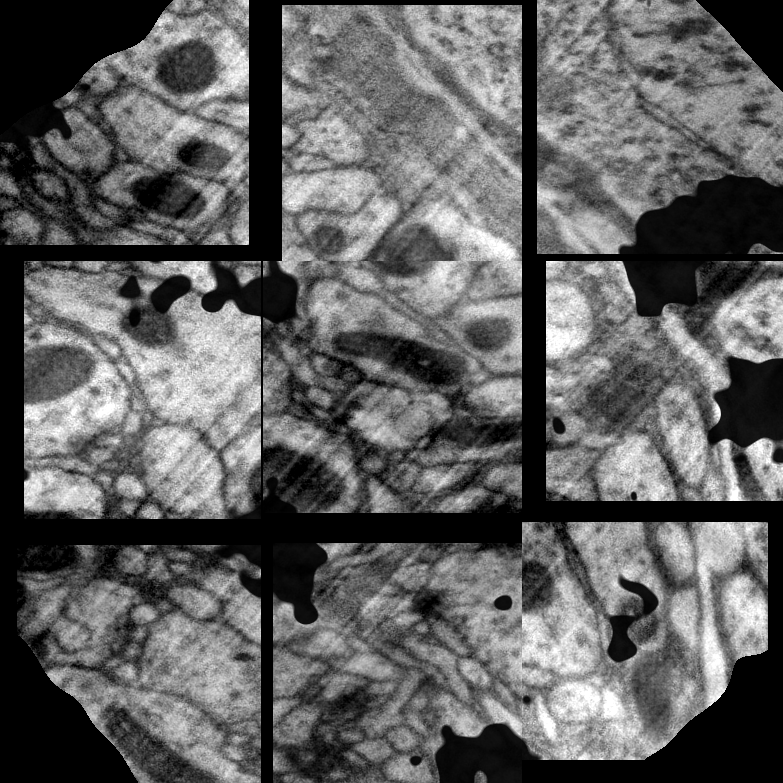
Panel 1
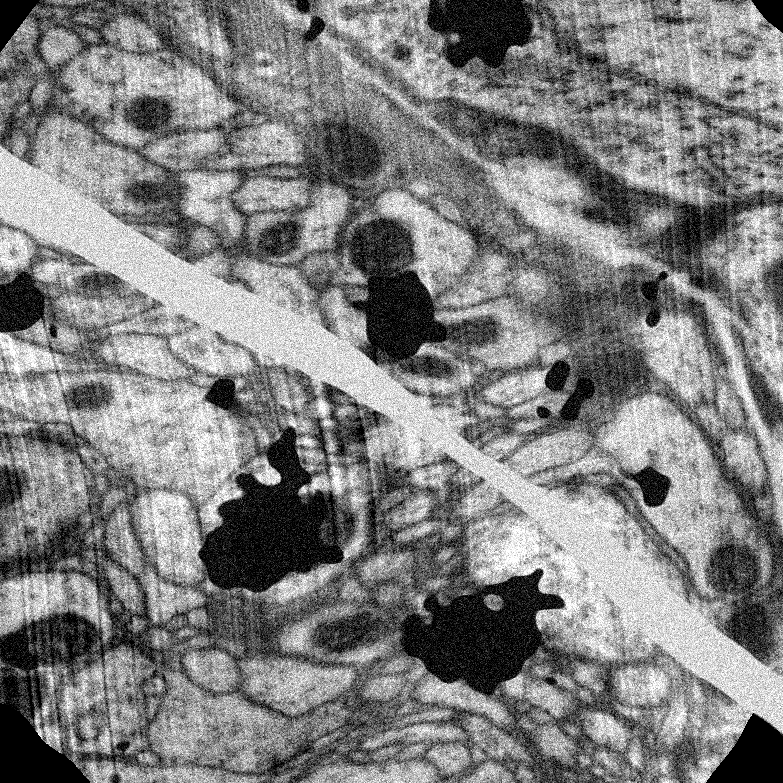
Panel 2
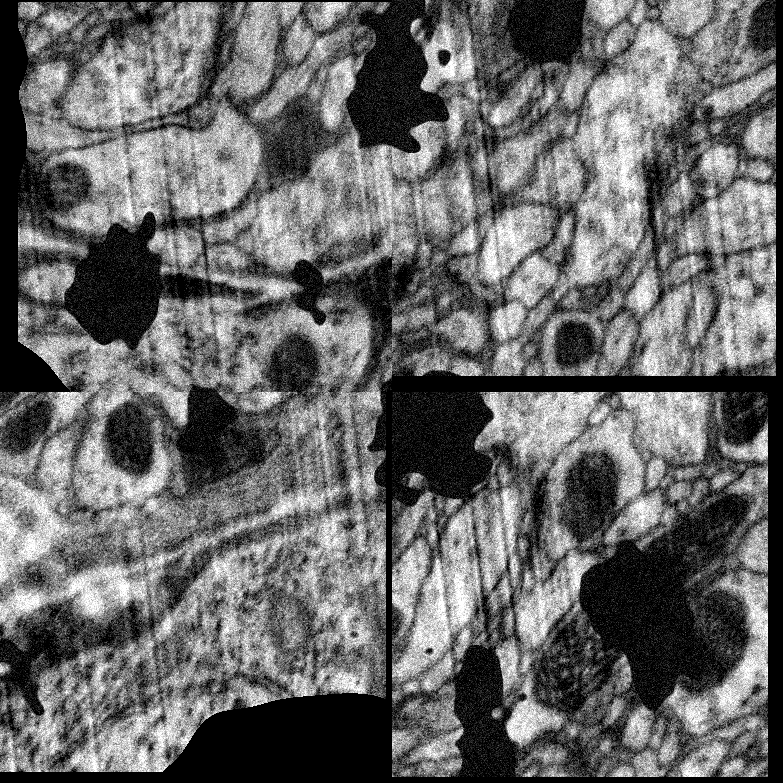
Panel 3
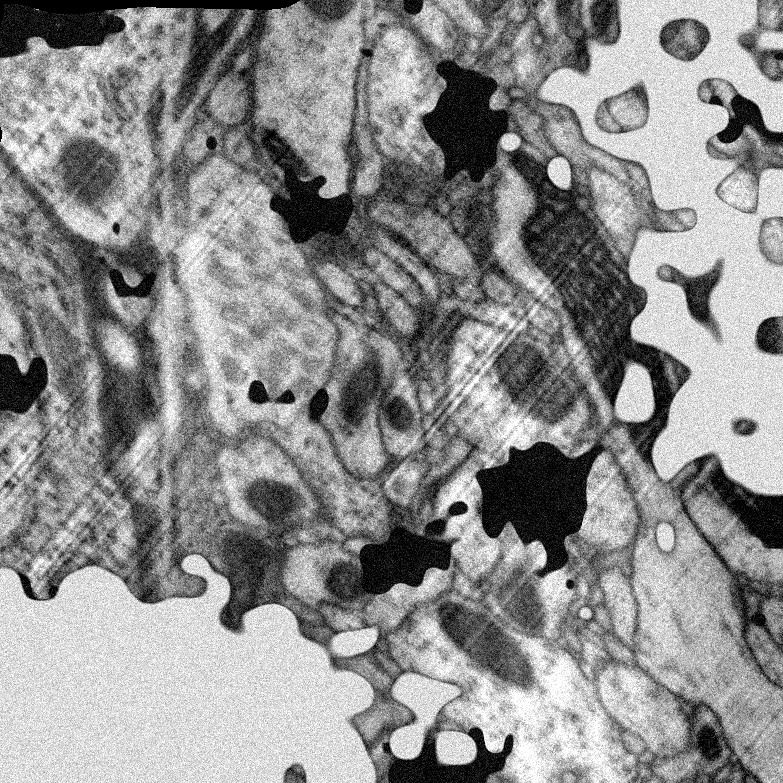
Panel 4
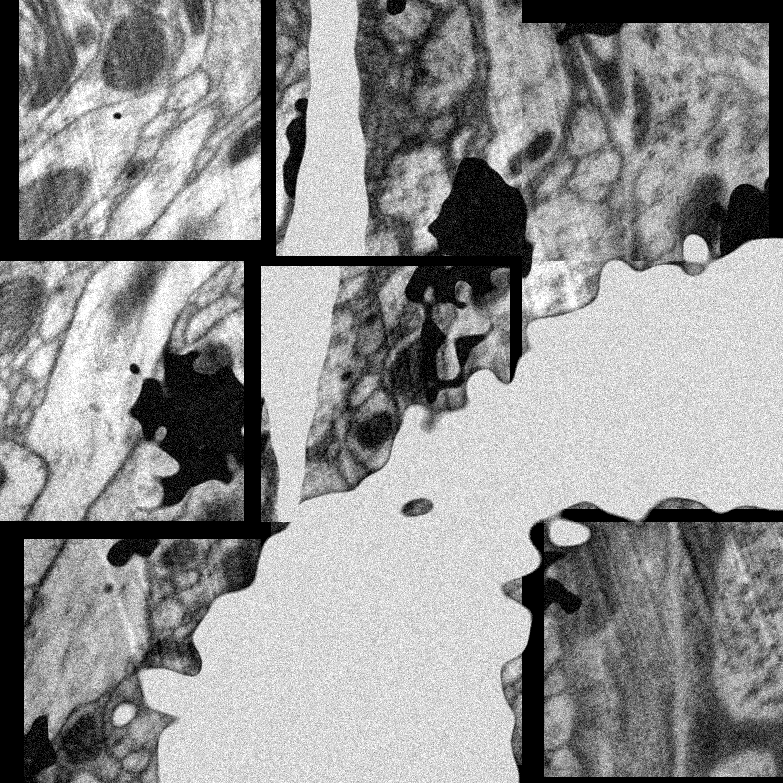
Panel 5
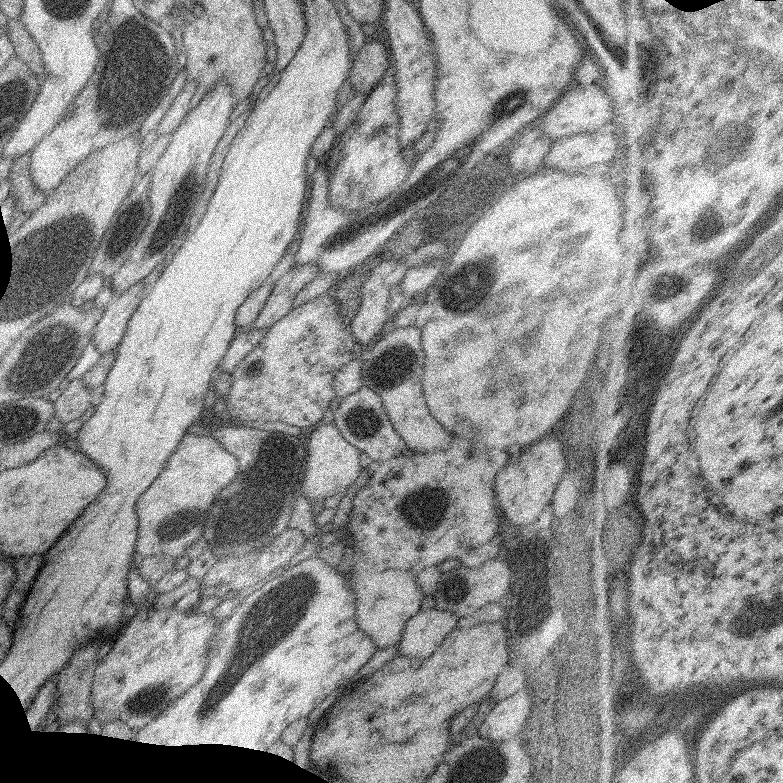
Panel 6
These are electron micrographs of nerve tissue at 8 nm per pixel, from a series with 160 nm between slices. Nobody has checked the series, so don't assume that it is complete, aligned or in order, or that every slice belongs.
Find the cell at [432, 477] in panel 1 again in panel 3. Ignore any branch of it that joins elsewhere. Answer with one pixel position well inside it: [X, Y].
[299, 36]

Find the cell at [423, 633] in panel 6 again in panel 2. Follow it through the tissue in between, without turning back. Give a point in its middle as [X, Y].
[255, 195]

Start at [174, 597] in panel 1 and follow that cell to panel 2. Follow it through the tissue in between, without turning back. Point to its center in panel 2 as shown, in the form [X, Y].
[212, 671]

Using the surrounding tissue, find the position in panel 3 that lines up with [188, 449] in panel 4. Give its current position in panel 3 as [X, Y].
[120, 549]

